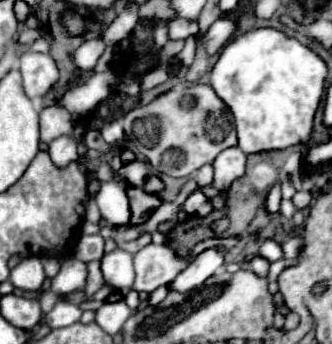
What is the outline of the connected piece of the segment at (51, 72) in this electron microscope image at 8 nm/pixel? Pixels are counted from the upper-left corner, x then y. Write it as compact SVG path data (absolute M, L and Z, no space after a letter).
M27 50L21 56L19 70L23 76L23 90L29 98L45 96L53 88L53 84L59 80L57 64L49 54Z

